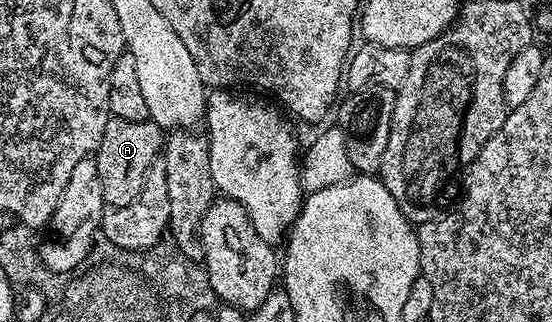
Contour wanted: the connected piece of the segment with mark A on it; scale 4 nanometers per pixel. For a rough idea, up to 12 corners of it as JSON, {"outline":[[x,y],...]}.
{"outline":[[112,117],[93,158],[108,206],[141,195],[165,148],[154,121]]}

